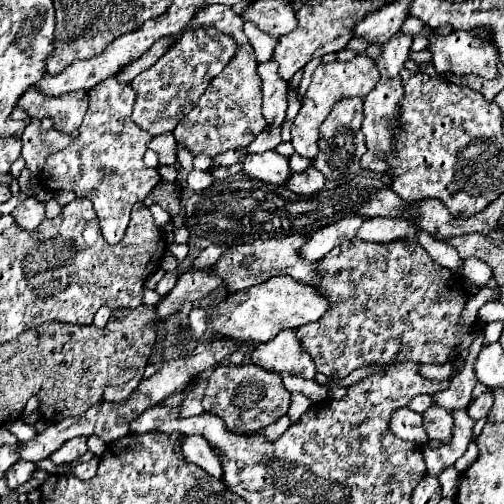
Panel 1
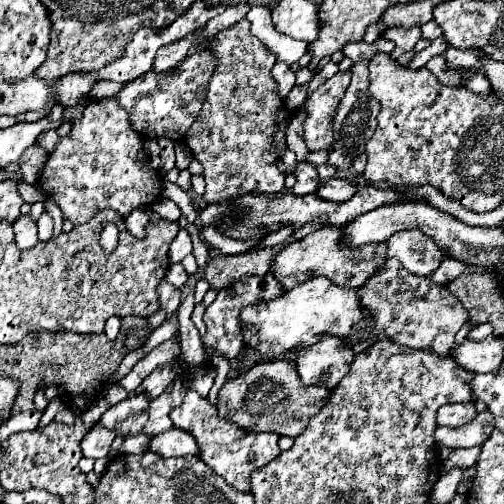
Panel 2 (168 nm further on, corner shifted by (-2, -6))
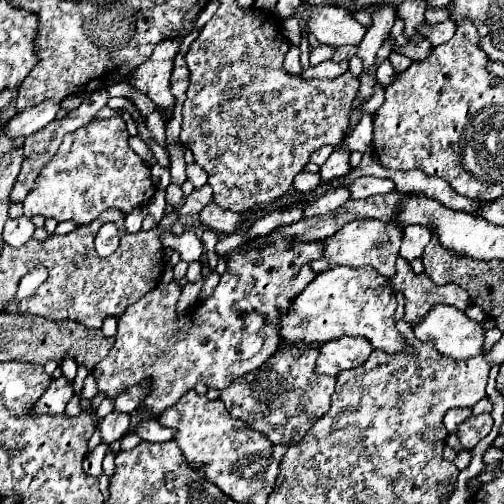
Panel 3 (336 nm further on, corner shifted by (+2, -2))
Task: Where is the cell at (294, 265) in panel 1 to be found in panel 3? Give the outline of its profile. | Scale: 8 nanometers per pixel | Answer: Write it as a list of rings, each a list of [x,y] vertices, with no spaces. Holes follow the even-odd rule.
[[[362,219],[362,221],[352,221],[344,225],[336,235],[326,239],[326,249],[324,257],[312,263],[314,271],[328,271],[338,265],[348,265],[348,267],[362,267],[362,265],[372,265],[380,275],[390,277],[396,275],[396,259],[398,251],[402,245],[404,229],[396,227],[394,223],[384,223],[378,219]]]

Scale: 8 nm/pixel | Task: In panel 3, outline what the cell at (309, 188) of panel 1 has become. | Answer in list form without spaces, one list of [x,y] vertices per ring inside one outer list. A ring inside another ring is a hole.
[[[360,177],[352,187],[348,187],[352,199],[366,199],[372,195],[386,195],[396,189],[392,179],[378,179],[378,177]]]

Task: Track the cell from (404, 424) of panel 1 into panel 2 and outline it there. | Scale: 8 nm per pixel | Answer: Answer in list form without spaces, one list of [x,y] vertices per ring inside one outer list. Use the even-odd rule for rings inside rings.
[[[490,411],[478,413],[470,423],[466,423],[464,427],[448,429],[448,427],[438,427],[434,431],[434,439],[438,445],[442,447],[450,447],[450,449],[458,449],[458,447],[474,447],[474,445],[482,445],[490,433],[494,429],[494,419]]]

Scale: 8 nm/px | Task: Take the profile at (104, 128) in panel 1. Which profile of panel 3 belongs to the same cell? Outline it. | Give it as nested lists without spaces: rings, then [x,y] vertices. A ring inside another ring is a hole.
[[[112,117],[112,119],[94,119],[90,125],[76,129],[74,133],[68,133],[58,149],[58,153],[50,159],[50,163],[40,171],[34,189],[26,195],[24,199],[24,215],[34,217],[34,215],[44,215],[44,217],[54,217],[56,221],[76,221],[78,225],[92,223],[102,211],[108,209],[118,209],[124,215],[128,215],[136,207],[144,207],[152,201],[156,187],[150,177],[150,167],[128,147],[128,129],[126,121],[122,117]]]

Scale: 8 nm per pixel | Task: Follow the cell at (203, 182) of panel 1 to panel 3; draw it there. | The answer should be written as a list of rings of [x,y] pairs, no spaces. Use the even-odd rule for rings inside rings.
[[[196,163],[186,165],[186,173],[188,173],[188,181],[198,189],[202,185],[206,185],[206,171],[200,169]]]

